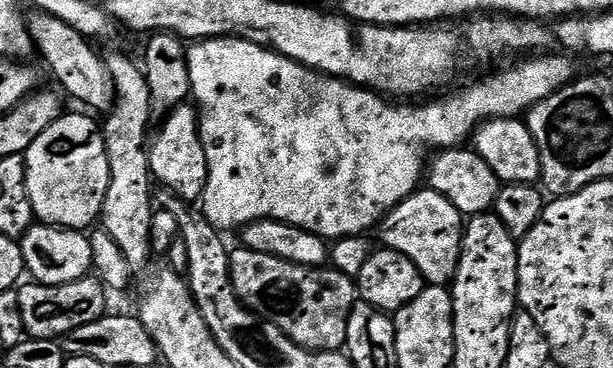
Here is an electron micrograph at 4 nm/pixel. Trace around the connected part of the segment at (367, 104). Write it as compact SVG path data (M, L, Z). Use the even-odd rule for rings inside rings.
M211 37L208 41L195 42L187 50L186 60L192 84L190 97L198 110L200 142L208 160L208 182L202 198L202 212L206 220L218 231L225 231L224 229L239 231L245 225L255 221L285 221L287 225L305 229L325 239L358 237L367 234L369 232L367 229L375 230L395 205L402 204L407 197L411 197L421 188L422 178L426 173L426 162L433 151L463 146L467 142L464 140L467 137L469 140L483 122L497 121L499 117L516 119L527 114L528 110L533 109L539 101L544 101L550 95L554 95L563 85L569 85L574 79L571 56L536 55L531 59L521 60L524 62L514 66L513 69L492 73L489 77L484 77L481 81L458 90L457 93L449 92L447 95L440 95L435 99L425 100L423 103L393 103L370 89L361 89L359 85L349 85L347 81L339 81L337 77L326 77L323 73L316 73L313 69L299 65L297 61L278 55L272 49L264 49L260 45L243 41L241 37Z

